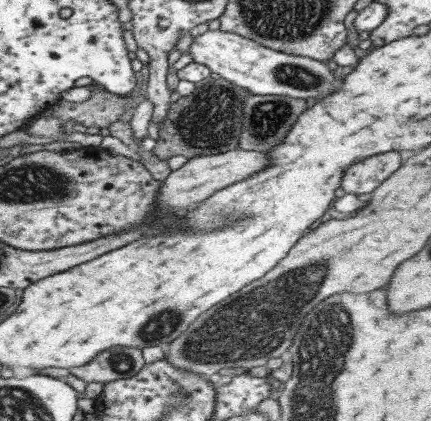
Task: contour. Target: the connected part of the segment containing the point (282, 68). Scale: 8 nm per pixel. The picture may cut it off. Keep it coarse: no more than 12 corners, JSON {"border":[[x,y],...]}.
{"border":[[208,30],[188,48],[252,95],[324,98],[327,62]]}

